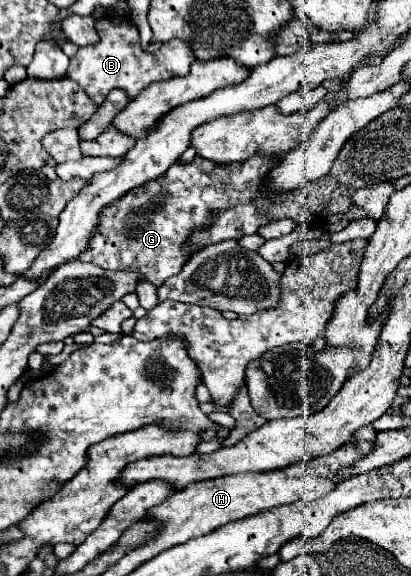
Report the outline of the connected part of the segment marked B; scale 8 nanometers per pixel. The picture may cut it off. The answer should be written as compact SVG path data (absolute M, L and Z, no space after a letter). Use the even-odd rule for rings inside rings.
M102 17L98 19L96 29L100 33L100 41L96 45L80 47L80 51L70 59L68 67L68 77L74 79L96 105L100 105L112 89L122 89L126 91L126 95L136 97L144 87L154 81L166 81L172 77L188 75L190 65L194 61L188 43L180 39L164 43L156 53L146 53L140 47L138 29L130 19Z

